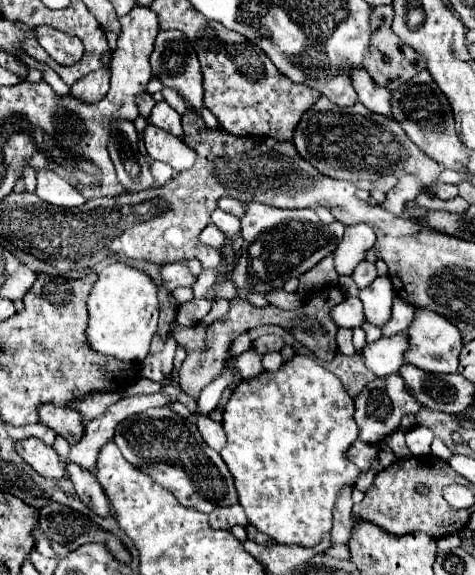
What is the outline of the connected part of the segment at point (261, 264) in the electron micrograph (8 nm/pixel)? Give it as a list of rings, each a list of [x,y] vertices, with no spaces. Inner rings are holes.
[[[245,204],[245,214],[241,216],[243,248],[241,258],[231,272],[231,282],[237,286],[237,298],[247,298],[249,292],[269,294],[271,290],[283,288],[285,282],[277,278],[299,278],[319,260],[331,254],[343,238],[343,224],[323,224],[315,210],[281,210],[265,204]]]

